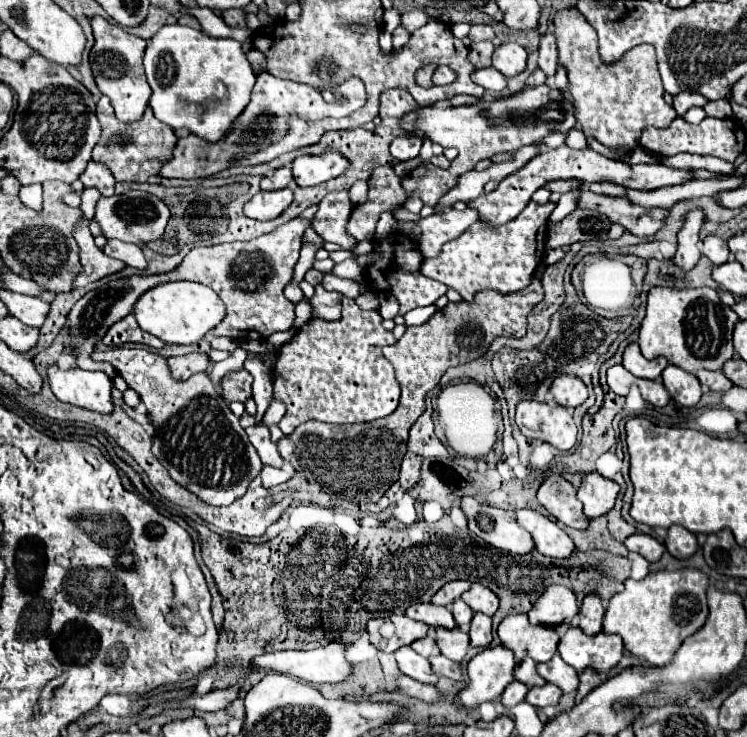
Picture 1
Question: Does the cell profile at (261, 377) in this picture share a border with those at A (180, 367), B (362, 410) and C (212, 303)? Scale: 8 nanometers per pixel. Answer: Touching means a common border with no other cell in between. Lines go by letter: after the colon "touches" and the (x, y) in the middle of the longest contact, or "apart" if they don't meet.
A: apart
B: touches (272, 383)
C: apart

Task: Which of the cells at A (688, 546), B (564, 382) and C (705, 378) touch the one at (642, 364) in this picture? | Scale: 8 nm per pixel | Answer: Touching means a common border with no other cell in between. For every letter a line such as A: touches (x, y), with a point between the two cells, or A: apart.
A: apart
B: apart
C: apart

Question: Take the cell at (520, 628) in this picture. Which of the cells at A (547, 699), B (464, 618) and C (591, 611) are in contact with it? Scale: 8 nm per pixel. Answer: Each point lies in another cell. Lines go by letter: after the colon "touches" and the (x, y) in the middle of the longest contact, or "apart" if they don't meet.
A: apart
B: apart
C: apart

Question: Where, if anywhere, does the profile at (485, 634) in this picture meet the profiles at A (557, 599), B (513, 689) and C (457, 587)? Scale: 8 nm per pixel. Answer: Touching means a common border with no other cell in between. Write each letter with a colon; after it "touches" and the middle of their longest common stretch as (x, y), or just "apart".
A: apart
B: apart
C: apart

